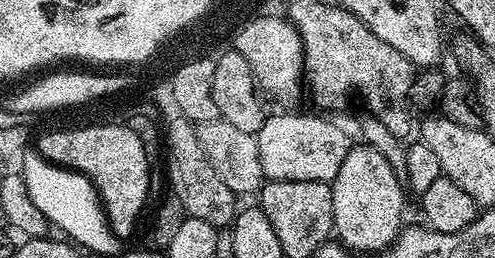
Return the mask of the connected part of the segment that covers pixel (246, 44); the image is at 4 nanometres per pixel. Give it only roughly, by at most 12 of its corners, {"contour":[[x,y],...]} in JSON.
{"contour":[[252,16],[234,49],[257,87],[292,108],[304,45],[287,17]]}

